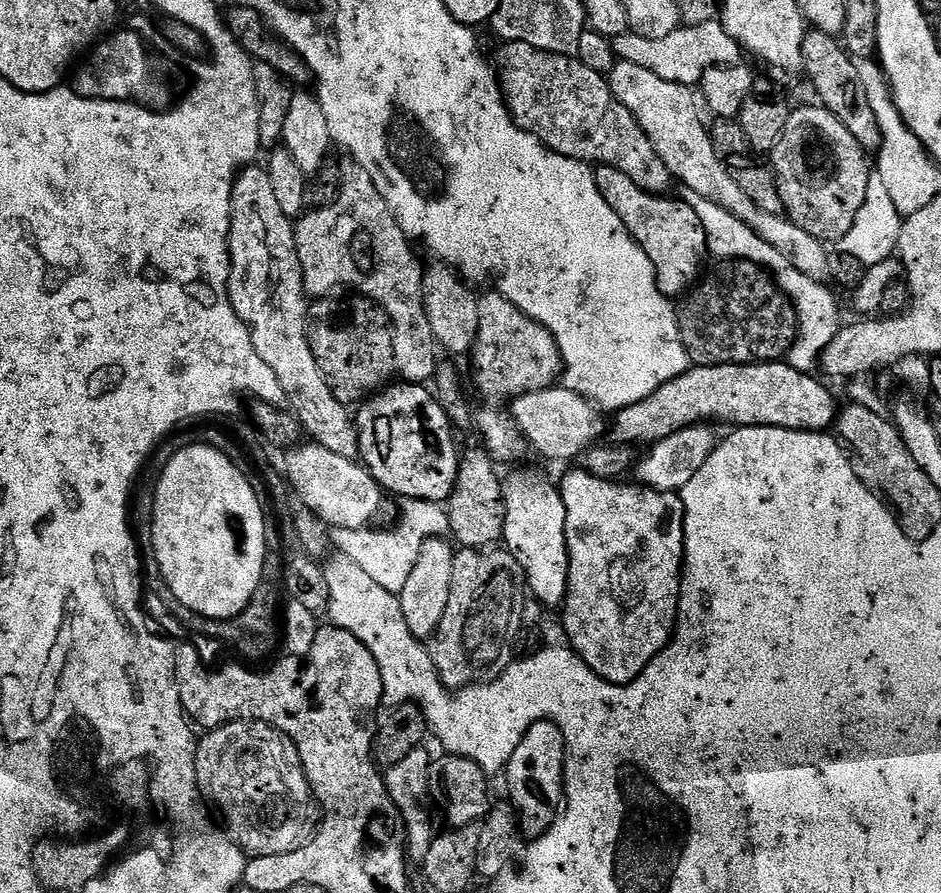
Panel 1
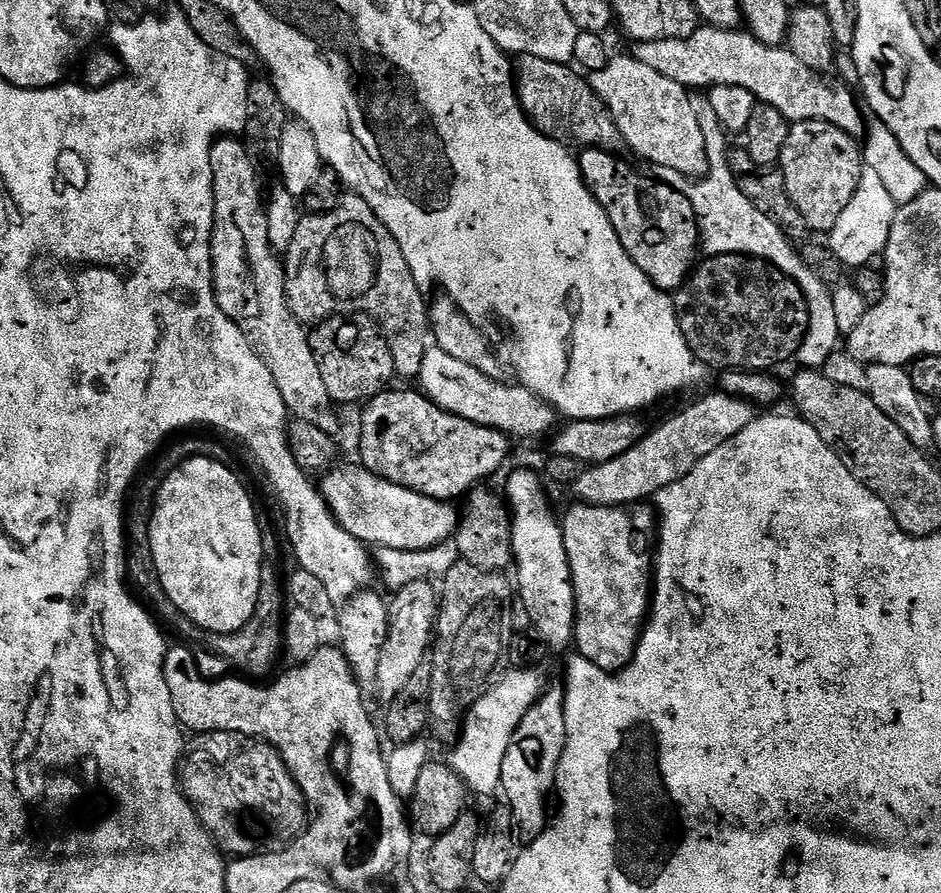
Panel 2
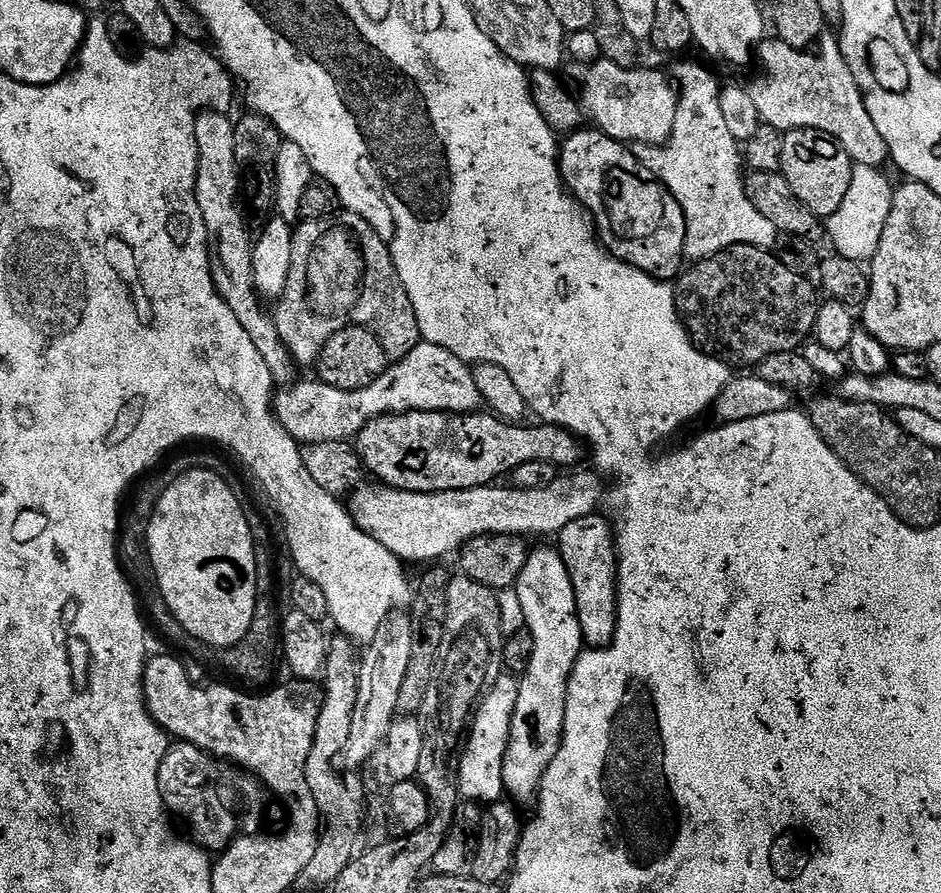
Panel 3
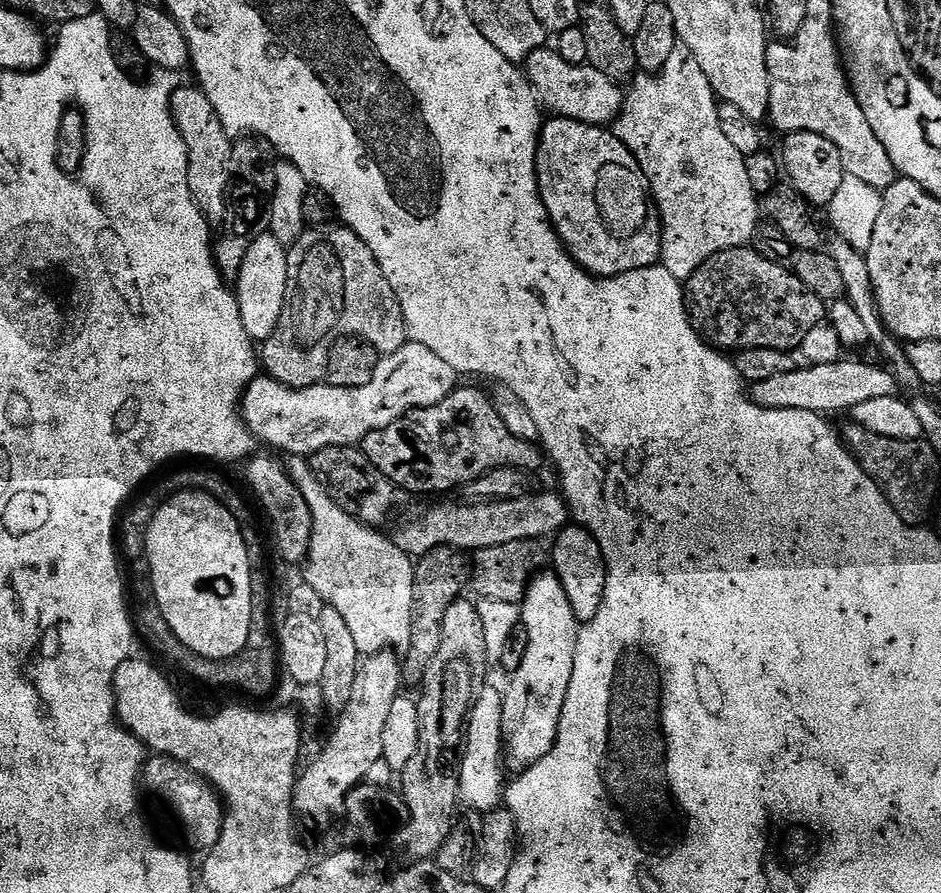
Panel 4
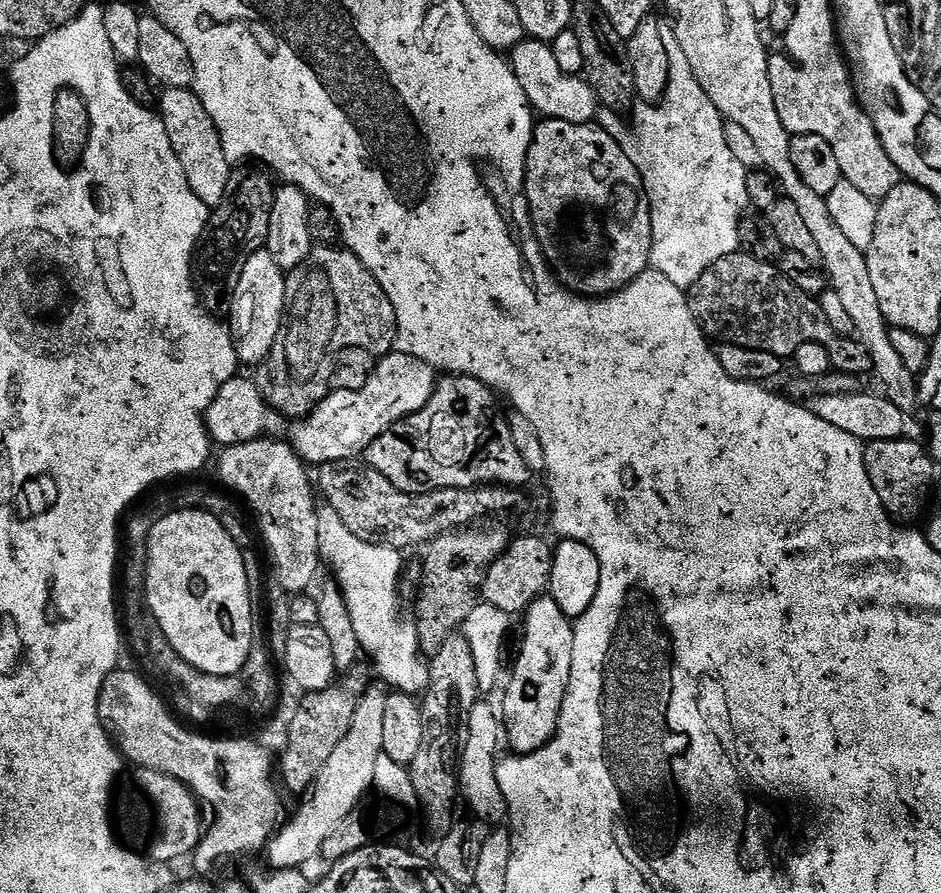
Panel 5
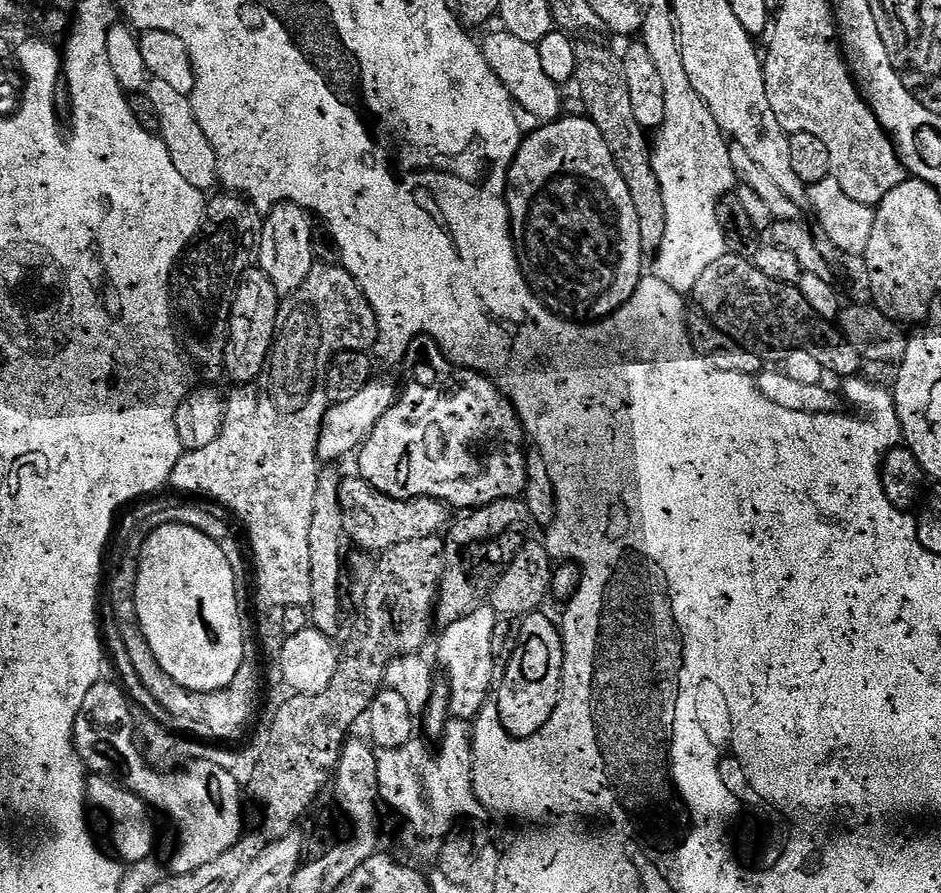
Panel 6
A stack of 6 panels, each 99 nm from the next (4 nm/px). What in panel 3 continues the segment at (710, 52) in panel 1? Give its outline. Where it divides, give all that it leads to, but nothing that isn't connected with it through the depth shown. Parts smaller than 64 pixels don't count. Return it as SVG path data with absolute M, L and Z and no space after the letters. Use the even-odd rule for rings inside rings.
M825 34L818 41L819 48L820 52L791 48L786 46L786 42L775 38L765 39L759 45L758 56L764 59L764 77L756 85L751 85L750 91L754 98L754 106L758 106L761 121L781 134L795 132L798 128L821 132L823 136L829 136L840 145L842 151L852 159L853 165L883 169L884 162L886 164L890 158L888 147L882 134L878 134L878 126L874 126L866 110L862 94L854 82L854 74L850 74L850 66L846 66L844 56L840 52L839 39L835 35Z

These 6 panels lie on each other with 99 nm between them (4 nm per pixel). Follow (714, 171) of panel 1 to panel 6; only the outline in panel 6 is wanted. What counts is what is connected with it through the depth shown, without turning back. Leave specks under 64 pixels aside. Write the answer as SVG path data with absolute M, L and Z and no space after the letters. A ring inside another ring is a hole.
M498 30L482 40L482 47L486 62L492 67L494 74L498 74L498 78L506 86L508 93L523 111L525 108L530 115L537 116L537 121L540 122L561 119L565 111L563 110L564 96L560 93L563 91L561 85L556 84L543 72L542 59L539 57L537 45L522 42L508 31Z

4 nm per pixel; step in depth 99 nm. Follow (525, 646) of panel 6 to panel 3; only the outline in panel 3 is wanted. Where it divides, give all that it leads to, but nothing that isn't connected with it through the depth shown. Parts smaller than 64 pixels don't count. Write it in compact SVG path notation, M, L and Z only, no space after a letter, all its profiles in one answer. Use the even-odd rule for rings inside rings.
M533 547L526 558L526 566L522 566L522 574L518 578L515 592L522 604L525 615L527 634L532 635L532 657L528 660L528 669L524 677L519 677L518 706L514 706L514 718L510 722L510 738L506 746L506 754L502 762L502 778L504 791L513 801L537 799L540 783L560 749L564 737L564 715L568 701L568 679L585 647L584 635L576 613L576 591L570 582L570 574L566 570L566 562L560 557L559 551L552 548Z

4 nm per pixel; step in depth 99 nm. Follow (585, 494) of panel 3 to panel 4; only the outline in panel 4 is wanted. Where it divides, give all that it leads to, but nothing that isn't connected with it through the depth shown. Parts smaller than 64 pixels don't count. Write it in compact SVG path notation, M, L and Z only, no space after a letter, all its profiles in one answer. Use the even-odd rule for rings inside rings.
M544 492L541 496L539 493L531 500L518 502L500 500L491 504L448 504L445 508L432 508L421 520L410 521L397 536L394 536L394 543L409 556L419 558L427 552L433 552L435 548L442 547L475 550L523 540L543 541L544 536L555 537L570 520L570 509L565 504L563 495L553 492Z

